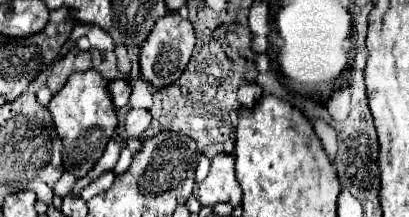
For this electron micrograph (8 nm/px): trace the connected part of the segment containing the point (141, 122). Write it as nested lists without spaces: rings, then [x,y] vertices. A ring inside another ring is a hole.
[[[130,109],[126,113],[126,129],[124,129],[124,137],[128,139],[142,139],[144,129],[150,125],[152,115],[146,109]]]

